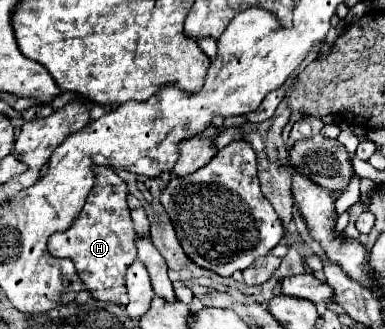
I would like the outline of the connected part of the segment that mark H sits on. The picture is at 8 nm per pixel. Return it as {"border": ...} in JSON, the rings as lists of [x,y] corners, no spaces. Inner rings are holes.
{"border":[[[95,166],[95,186],[93,192],[87,196],[83,210],[79,212],[79,216],[73,220],[73,224],[63,230],[63,232],[55,232],[49,238],[49,252],[57,258],[73,258],[75,260],[75,268],[85,284],[85,288],[99,300],[107,300],[113,304],[127,304],[127,290],[125,290],[125,270],[133,264],[133,260],[137,258],[137,248],[135,248],[135,228],[133,228],[133,220],[127,208],[127,186],[125,182],[107,166]]]}

